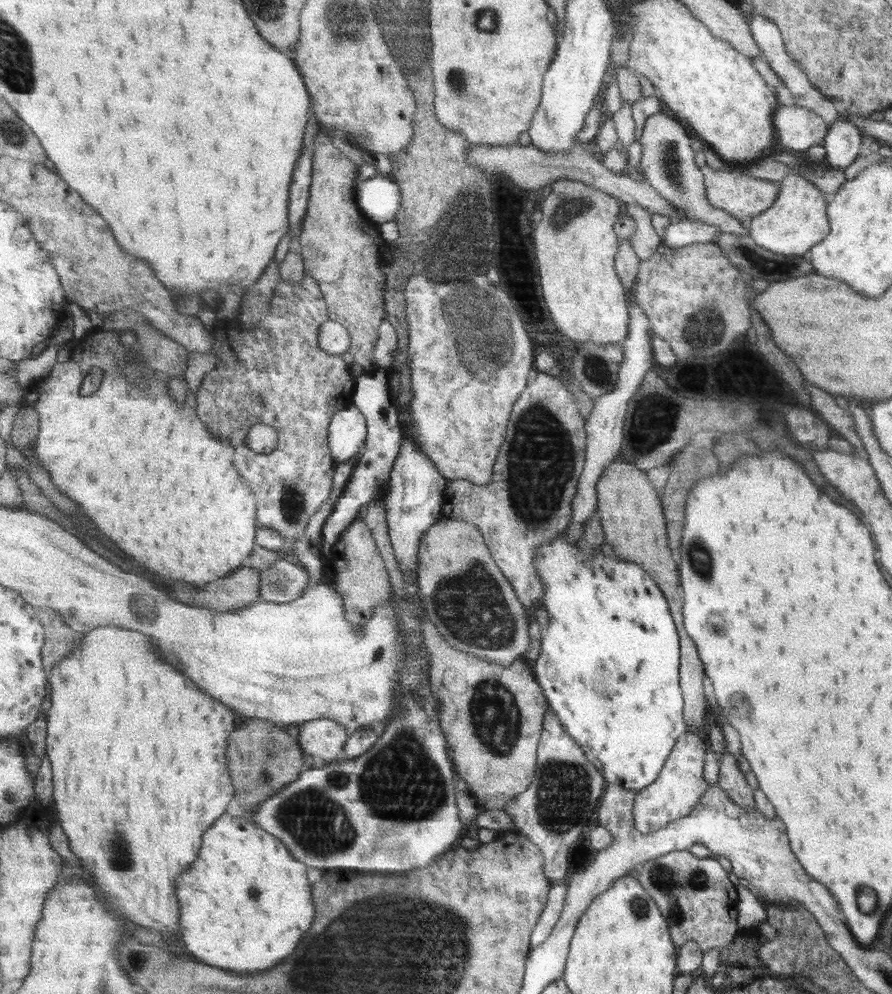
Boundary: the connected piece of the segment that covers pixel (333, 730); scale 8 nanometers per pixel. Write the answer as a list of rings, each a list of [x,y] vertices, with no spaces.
[[[320,718],[300,724],[297,737],[306,753],[321,756],[323,760],[333,760],[343,755],[350,736],[341,723]]]

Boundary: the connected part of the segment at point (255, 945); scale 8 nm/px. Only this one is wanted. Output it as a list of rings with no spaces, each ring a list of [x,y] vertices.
[[[225,813],[207,829],[201,855],[191,869],[179,877],[178,890],[179,906],[182,907],[179,926],[182,927],[183,950],[210,966],[240,975],[271,970],[283,958],[292,955],[314,924],[317,912],[306,863],[299,862],[280,838],[255,825],[243,814],[232,817]]]

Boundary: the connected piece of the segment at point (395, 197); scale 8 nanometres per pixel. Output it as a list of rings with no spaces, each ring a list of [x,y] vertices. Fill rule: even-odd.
[[[376,174],[358,183],[357,201],[362,213],[380,226],[395,221],[402,205],[402,190],[389,176]]]

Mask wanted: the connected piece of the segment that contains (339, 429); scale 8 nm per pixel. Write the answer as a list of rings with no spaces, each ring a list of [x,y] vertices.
[[[353,402],[334,414],[330,426],[330,447],[336,464],[359,454],[368,437],[366,415]]]

